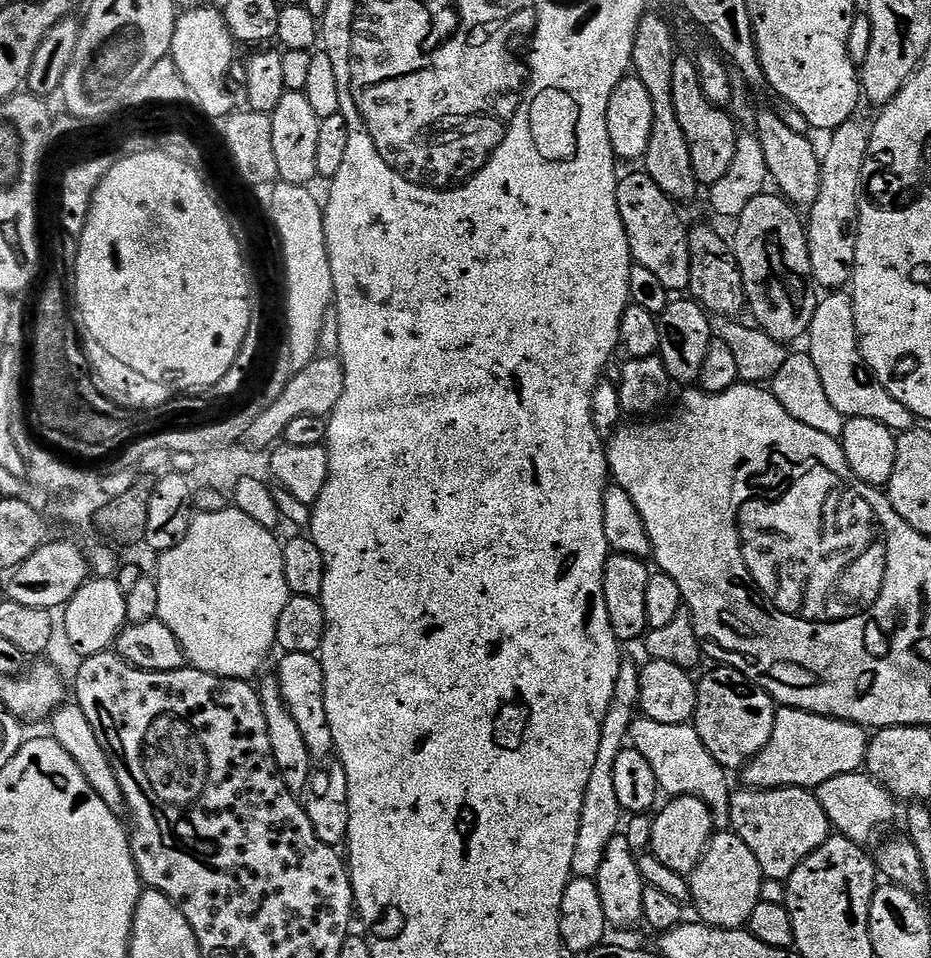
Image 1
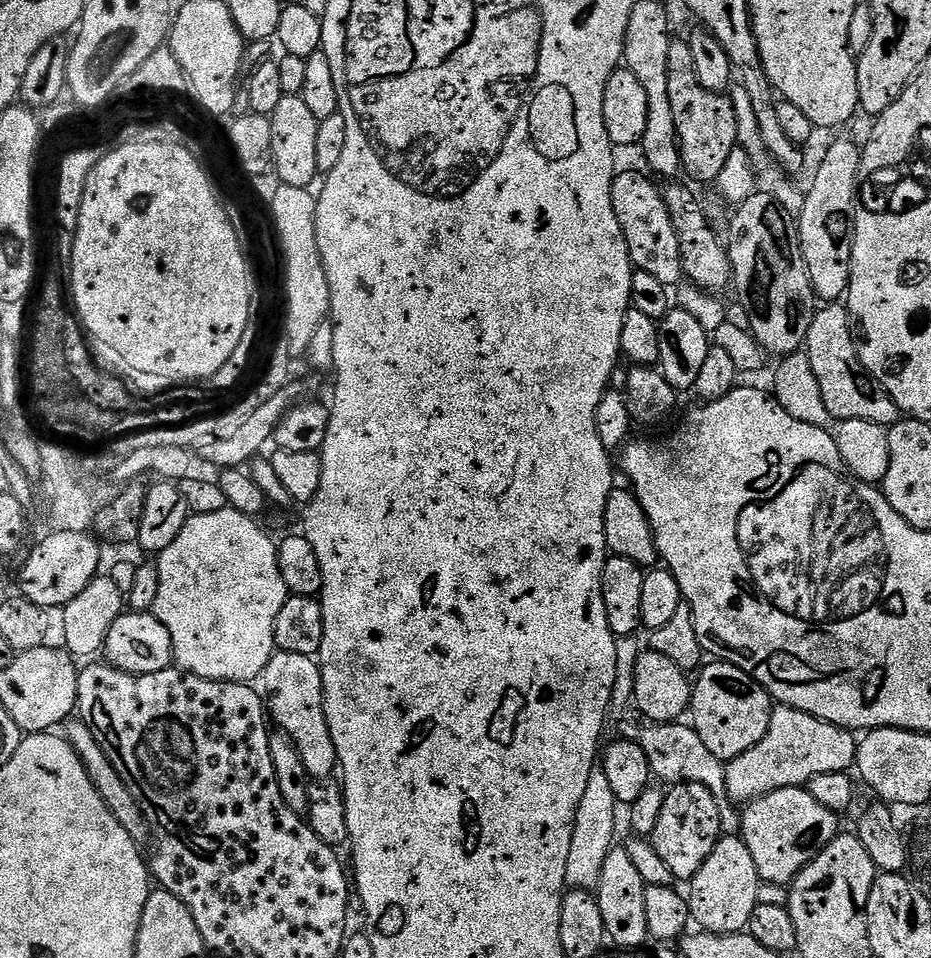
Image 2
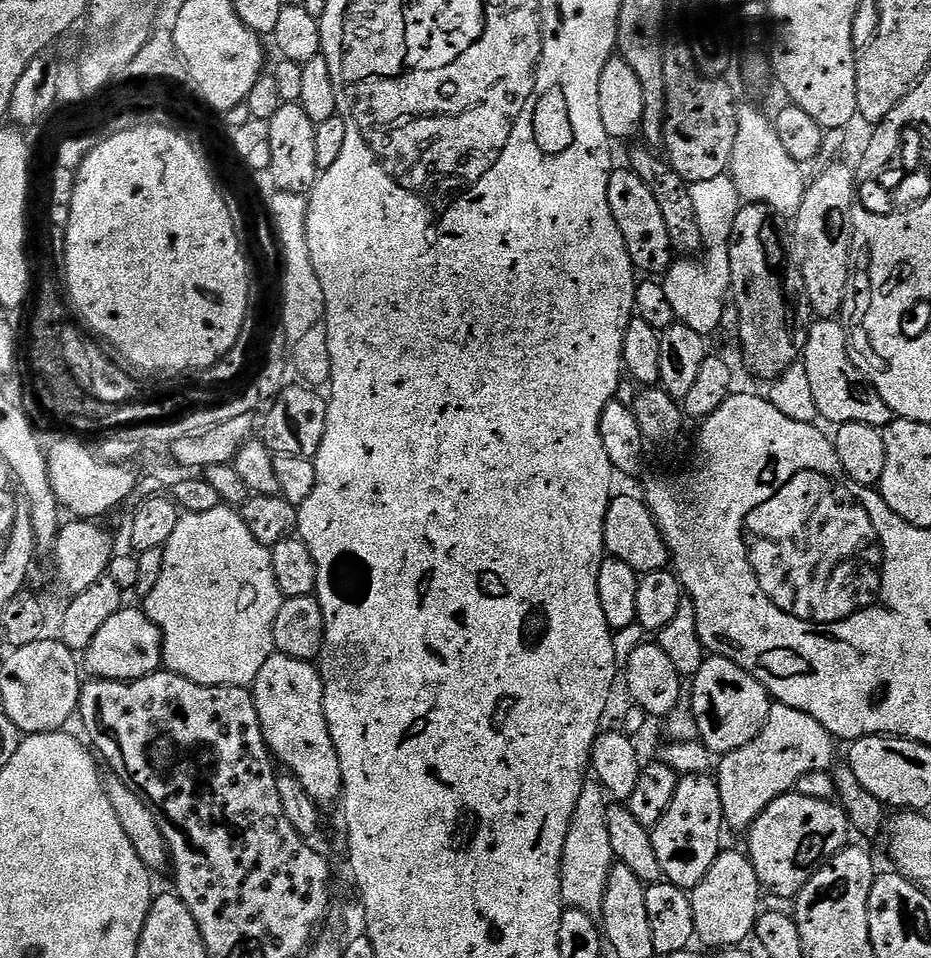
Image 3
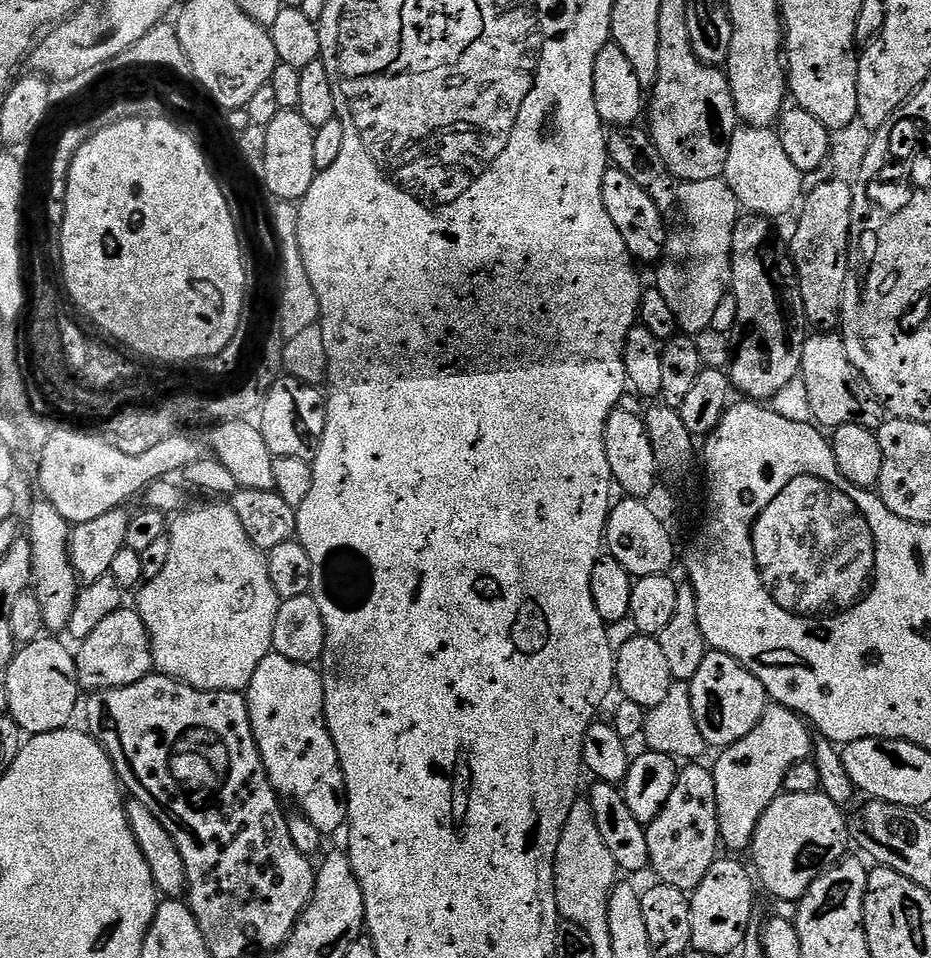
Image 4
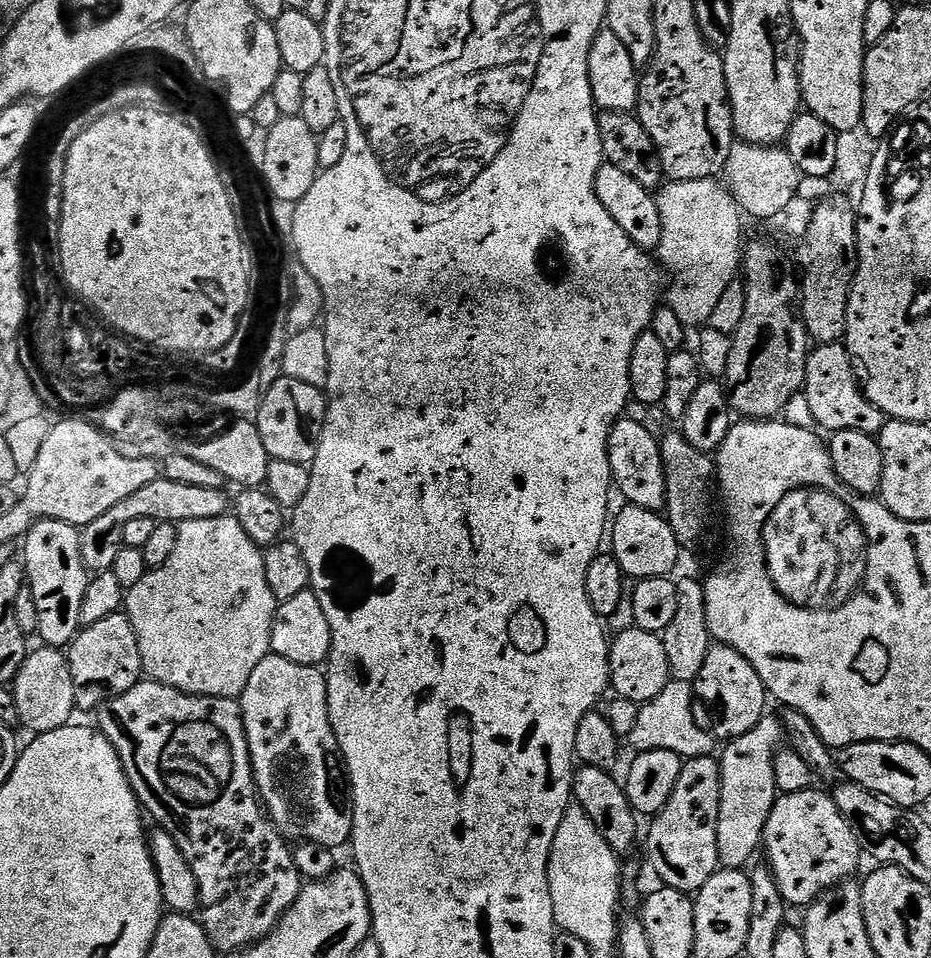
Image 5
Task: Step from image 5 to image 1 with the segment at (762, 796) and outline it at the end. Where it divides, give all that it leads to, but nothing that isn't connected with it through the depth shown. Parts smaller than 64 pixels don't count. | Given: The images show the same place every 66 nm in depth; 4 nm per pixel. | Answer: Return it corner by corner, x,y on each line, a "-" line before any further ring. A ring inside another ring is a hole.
777,707
774,734
759,754
742,769
743,783
757,790
766,788
807,788
815,790
822,782
842,774
861,771
868,758
869,733
861,724
829,720
797,708

